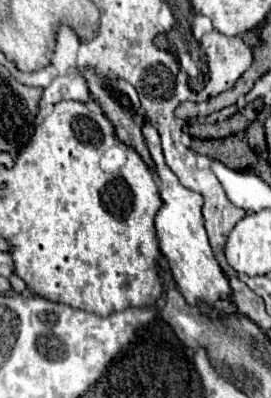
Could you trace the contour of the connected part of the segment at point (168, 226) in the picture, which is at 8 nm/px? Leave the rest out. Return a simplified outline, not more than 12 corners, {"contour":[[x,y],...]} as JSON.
{"contour":[[148,118],[142,134],[158,174],[160,252],[190,304],[236,312],[212,254],[200,194],[166,166]]}

